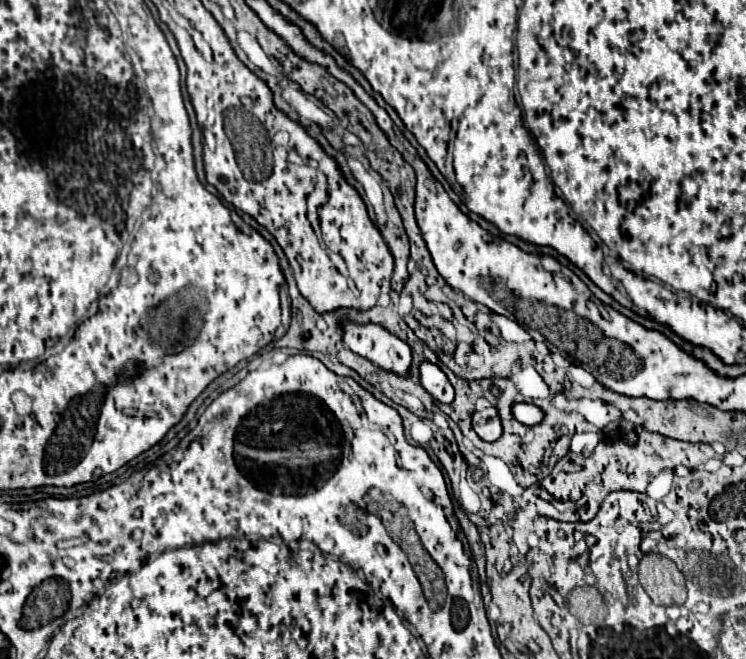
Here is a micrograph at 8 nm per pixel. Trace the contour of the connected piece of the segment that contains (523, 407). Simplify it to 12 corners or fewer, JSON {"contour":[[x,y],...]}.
{"contour":[[515,404],[513,414],[519,422],[535,426],[543,412],[535,404]]}

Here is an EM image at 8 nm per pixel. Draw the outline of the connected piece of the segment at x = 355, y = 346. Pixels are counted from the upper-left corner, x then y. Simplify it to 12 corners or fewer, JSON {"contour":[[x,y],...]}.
{"contour":[[341,320],[343,346],[407,378],[411,348],[381,324]]}

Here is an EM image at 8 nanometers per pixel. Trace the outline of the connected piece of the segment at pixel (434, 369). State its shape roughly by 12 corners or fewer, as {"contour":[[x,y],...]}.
{"contour":[[421,364],[421,384],[439,402],[453,402],[453,388],[439,366]]}

